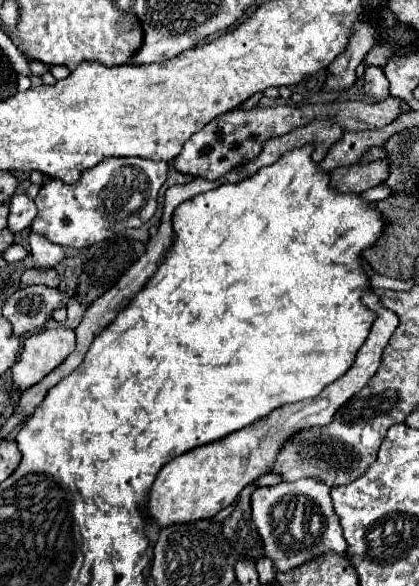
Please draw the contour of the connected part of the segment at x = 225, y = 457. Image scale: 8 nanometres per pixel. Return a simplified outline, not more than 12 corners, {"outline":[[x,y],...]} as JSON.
{"outline":[[377,312],[355,364],[317,398],[173,458],[147,518],[209,520],[267,474],[285,438],[325,426],[369,382],[397,314]]}

